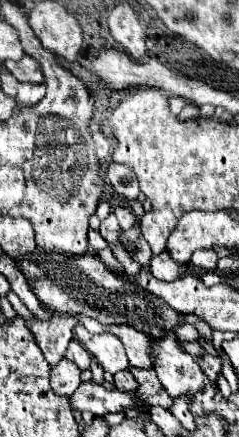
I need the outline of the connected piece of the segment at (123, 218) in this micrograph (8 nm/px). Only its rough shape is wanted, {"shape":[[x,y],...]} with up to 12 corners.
{"shape":[[115,207],[119,225],[129,229],[135,221],[133,213],[123,207]]}

